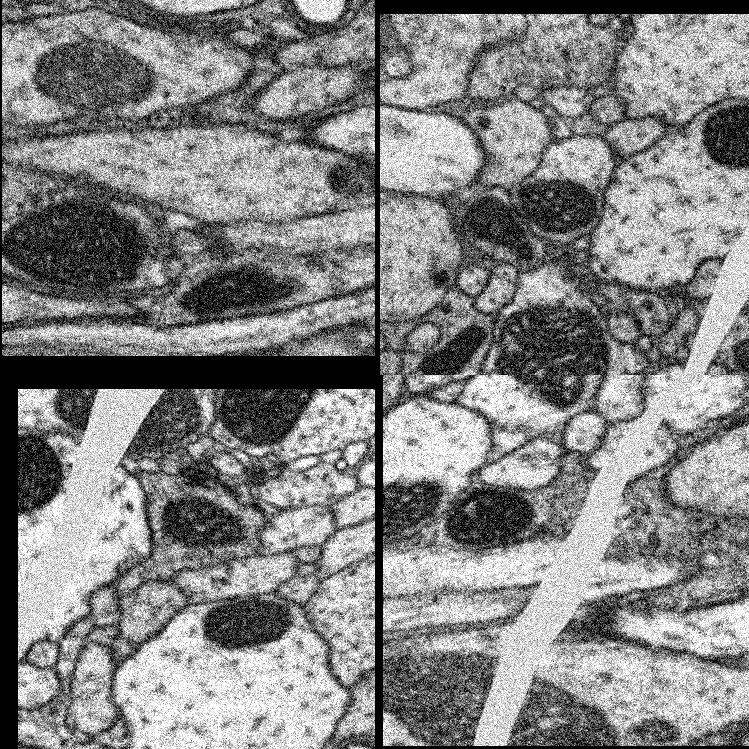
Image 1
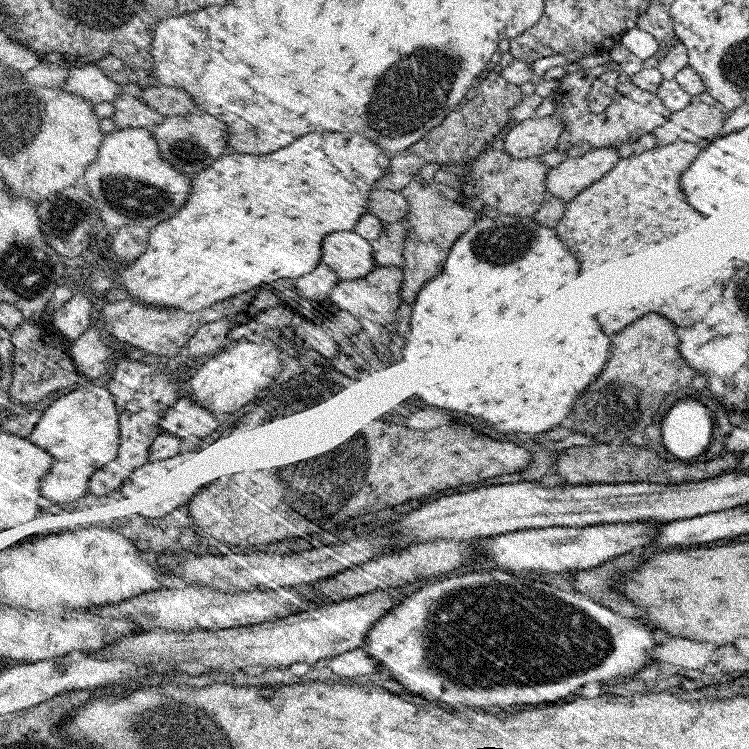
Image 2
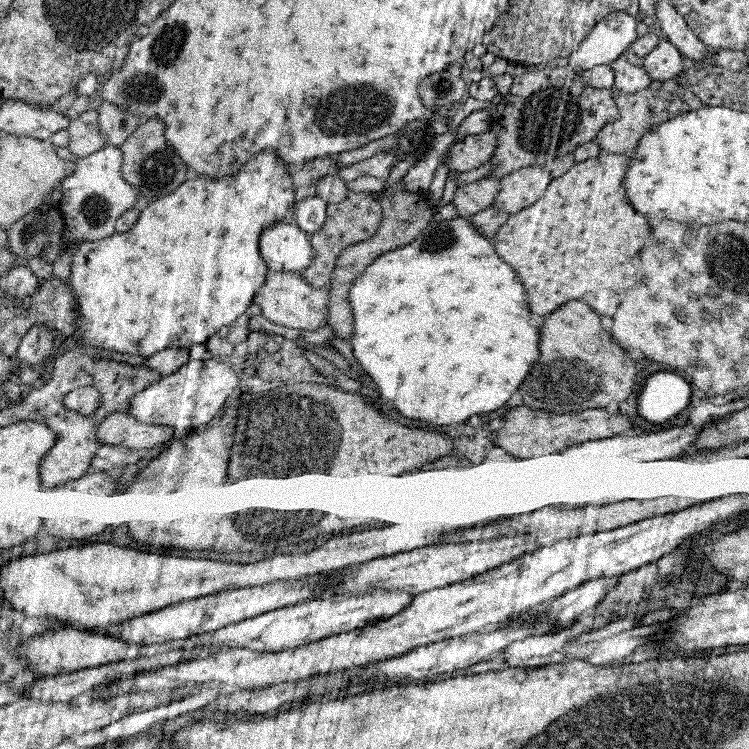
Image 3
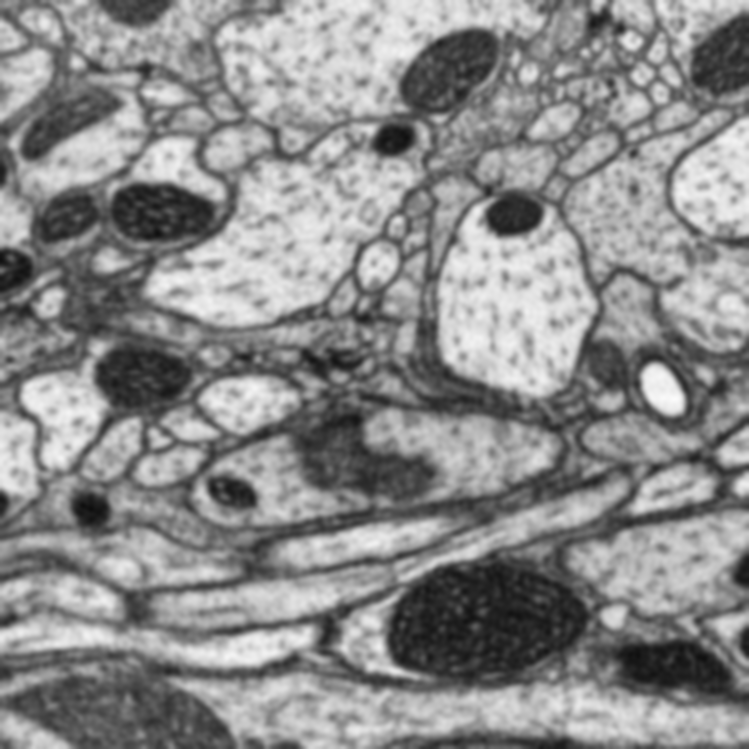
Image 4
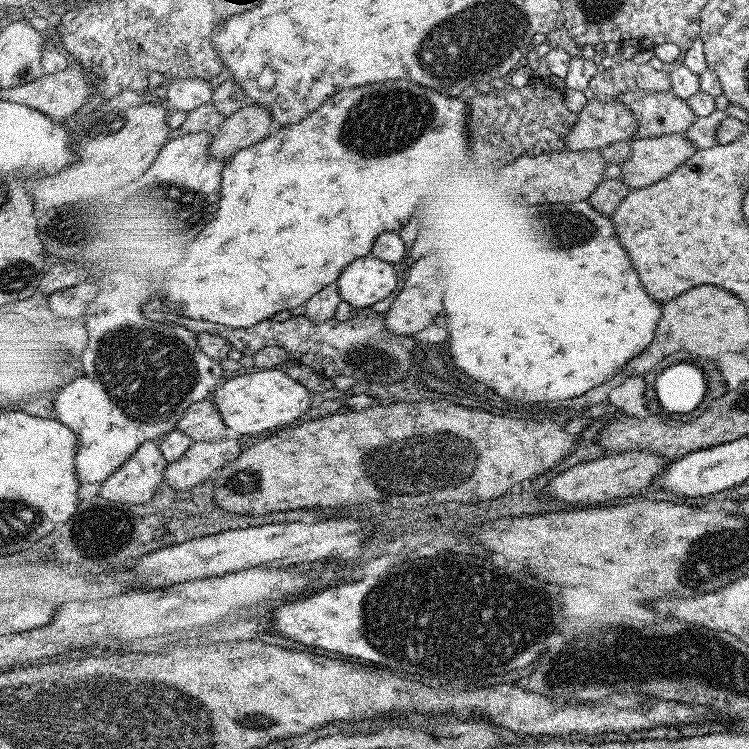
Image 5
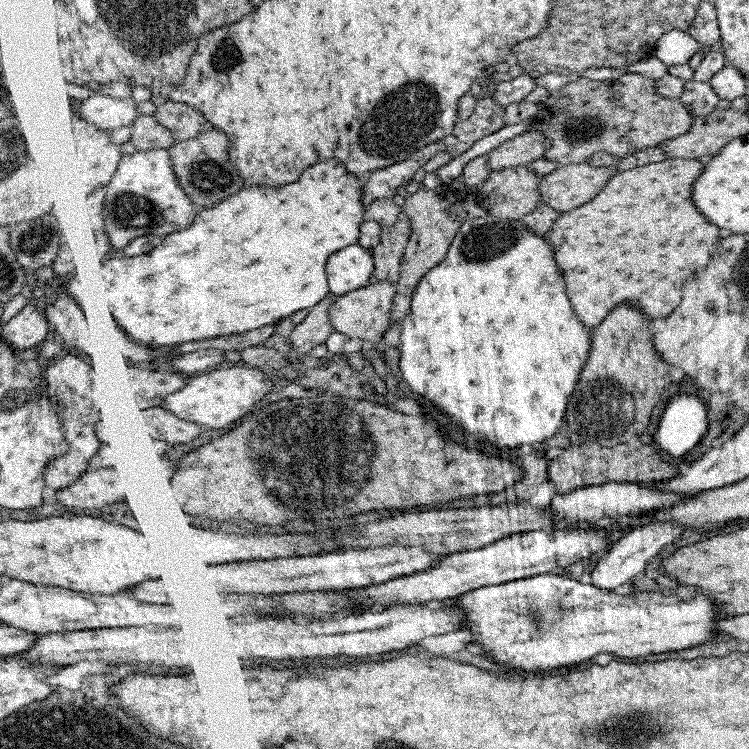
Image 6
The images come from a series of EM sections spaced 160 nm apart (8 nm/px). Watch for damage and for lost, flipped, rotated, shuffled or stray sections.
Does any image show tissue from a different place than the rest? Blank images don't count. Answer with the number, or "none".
none

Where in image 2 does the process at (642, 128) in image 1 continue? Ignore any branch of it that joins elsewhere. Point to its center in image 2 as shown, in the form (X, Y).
(189, 144)

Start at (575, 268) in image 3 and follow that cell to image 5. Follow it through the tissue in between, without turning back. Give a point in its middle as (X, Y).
(689, 232)

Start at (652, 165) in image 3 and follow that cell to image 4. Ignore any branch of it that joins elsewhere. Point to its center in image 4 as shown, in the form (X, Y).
(733, 183)

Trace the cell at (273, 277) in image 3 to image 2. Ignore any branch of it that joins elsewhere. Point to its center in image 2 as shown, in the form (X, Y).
(377, 300)

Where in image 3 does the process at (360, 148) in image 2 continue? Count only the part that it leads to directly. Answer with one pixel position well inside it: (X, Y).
(196, 261)

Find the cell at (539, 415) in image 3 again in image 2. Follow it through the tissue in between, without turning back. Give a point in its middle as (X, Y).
(613, 463)

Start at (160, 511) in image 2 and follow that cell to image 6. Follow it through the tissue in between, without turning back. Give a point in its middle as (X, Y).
(102, 487)

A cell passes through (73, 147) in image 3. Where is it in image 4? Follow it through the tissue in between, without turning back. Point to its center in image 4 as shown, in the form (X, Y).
(196, 121)

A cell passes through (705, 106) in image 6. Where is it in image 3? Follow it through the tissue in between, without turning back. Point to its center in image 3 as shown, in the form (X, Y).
(628, 79)

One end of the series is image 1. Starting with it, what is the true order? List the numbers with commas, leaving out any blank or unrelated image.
1, 5, 4, 2, 6, 3

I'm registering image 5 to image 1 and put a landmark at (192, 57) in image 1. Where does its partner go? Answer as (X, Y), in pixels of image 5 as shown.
(558, 438)

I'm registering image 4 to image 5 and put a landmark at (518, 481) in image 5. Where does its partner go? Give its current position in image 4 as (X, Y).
(536, 490)

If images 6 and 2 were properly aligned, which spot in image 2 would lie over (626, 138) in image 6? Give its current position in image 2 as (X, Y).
(593, 134)

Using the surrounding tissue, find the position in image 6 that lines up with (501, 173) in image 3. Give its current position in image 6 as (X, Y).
(521, 180)

